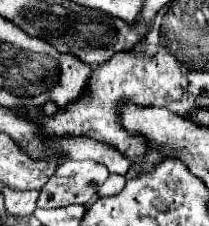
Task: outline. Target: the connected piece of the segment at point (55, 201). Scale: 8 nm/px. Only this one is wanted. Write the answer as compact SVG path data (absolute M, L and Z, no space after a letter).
M59 161L55 173L43 185L37 205L43 209L67 207L73 203L87 203L109 177L107 167L99 163Z

